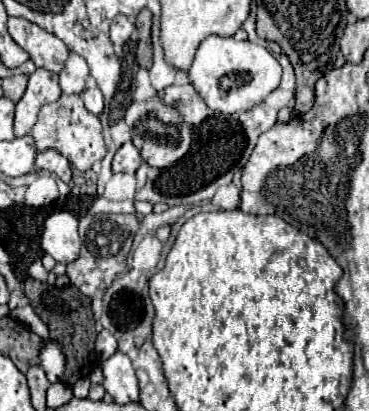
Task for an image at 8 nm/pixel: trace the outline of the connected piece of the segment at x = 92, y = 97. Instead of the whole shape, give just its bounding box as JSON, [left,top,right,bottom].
[81,84,103,116]

